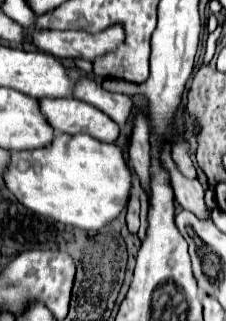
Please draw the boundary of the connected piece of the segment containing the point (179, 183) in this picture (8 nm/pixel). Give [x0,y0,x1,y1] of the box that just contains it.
[162,147,210,219]

